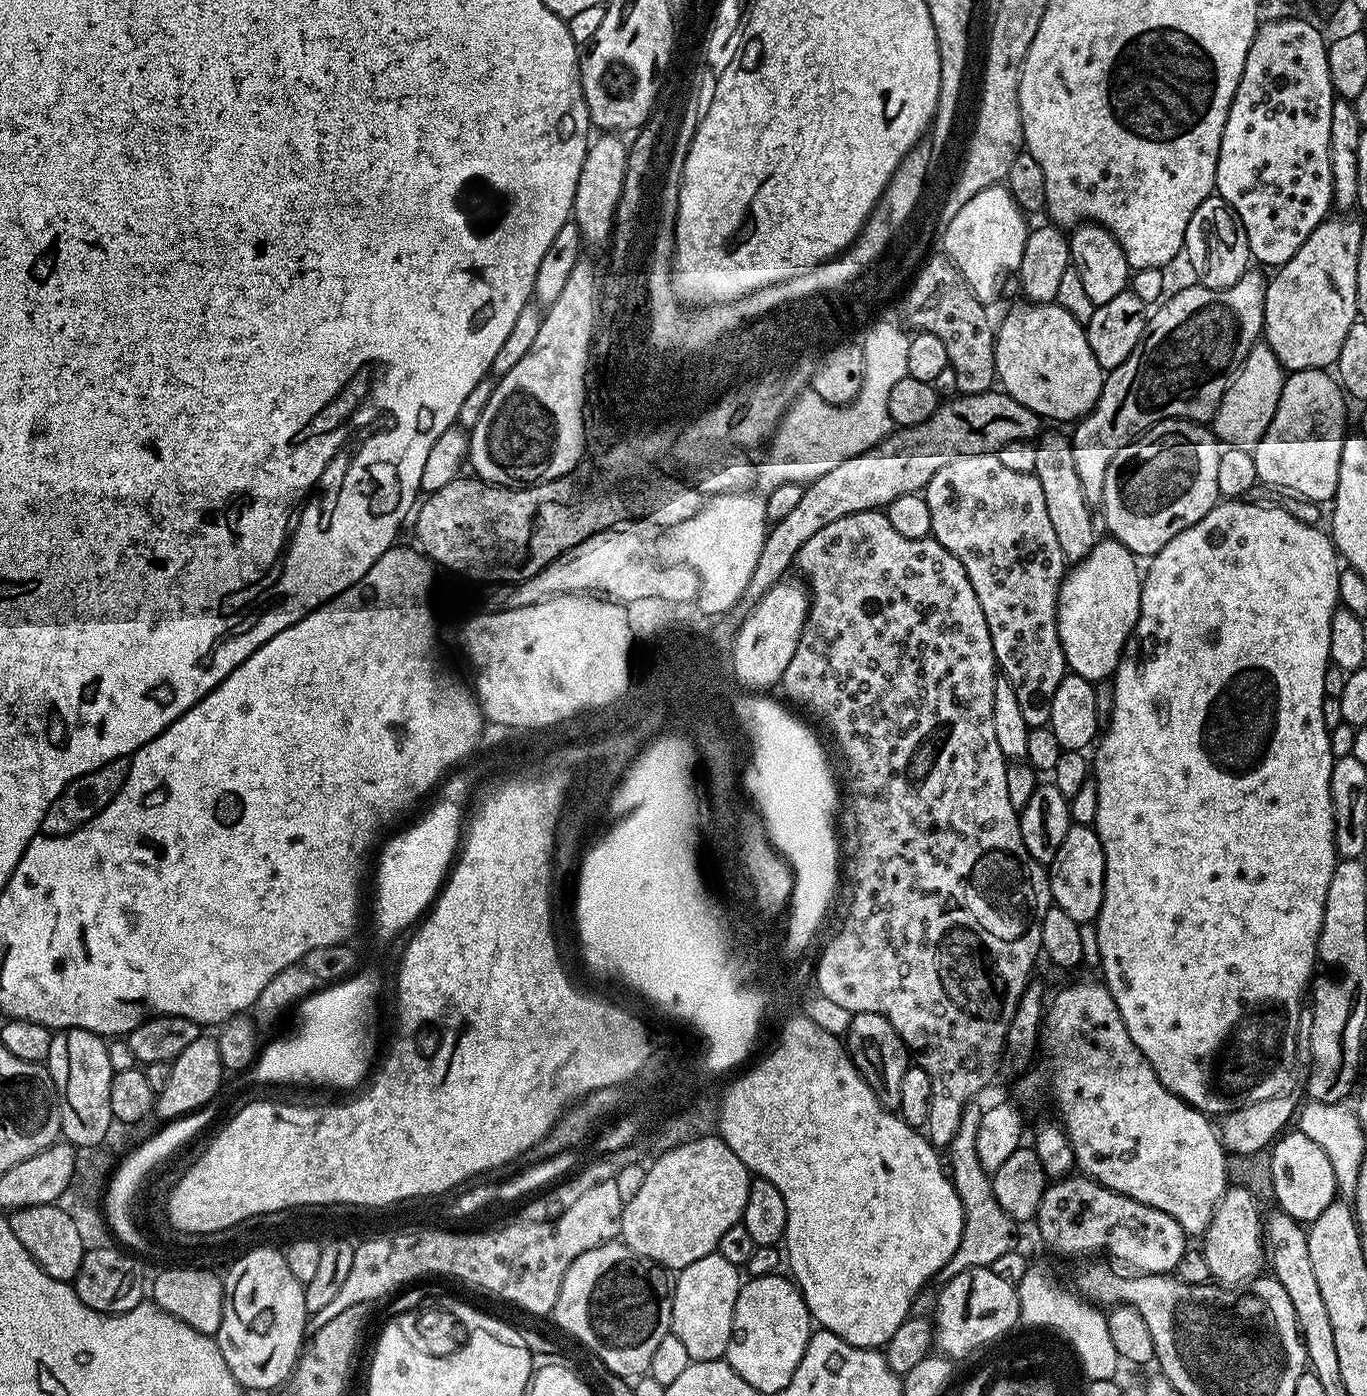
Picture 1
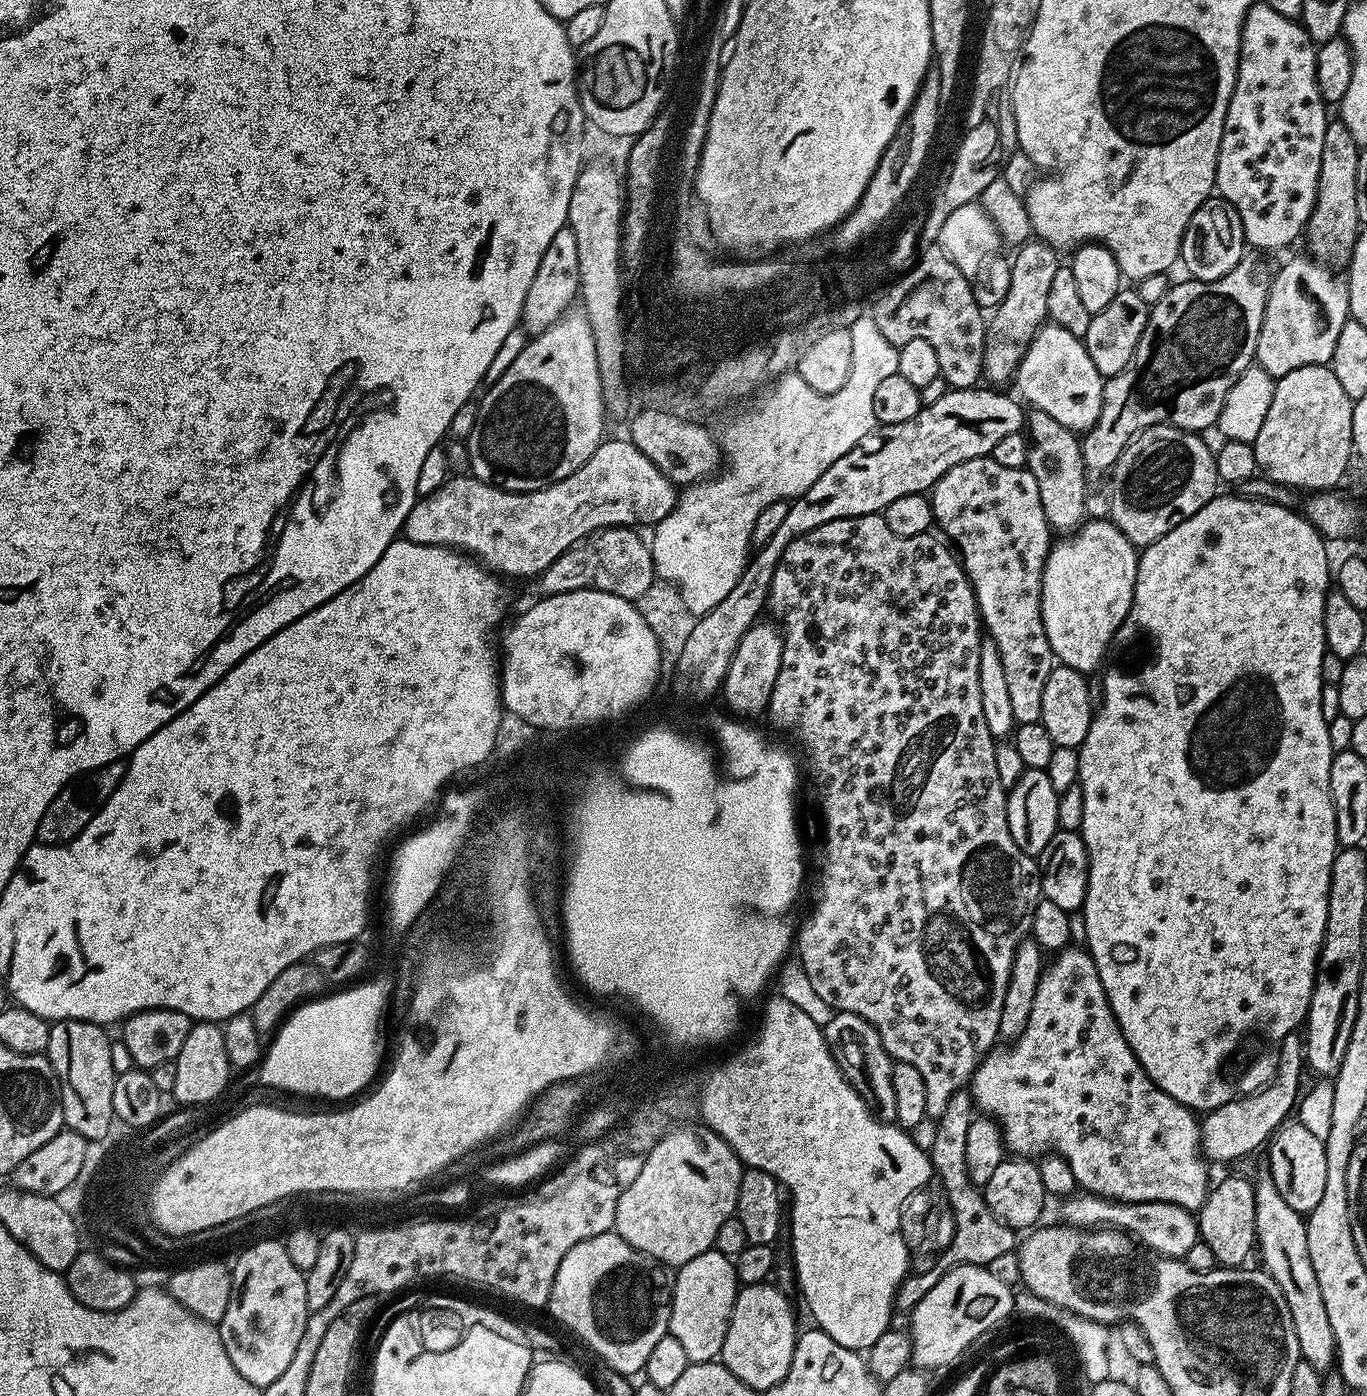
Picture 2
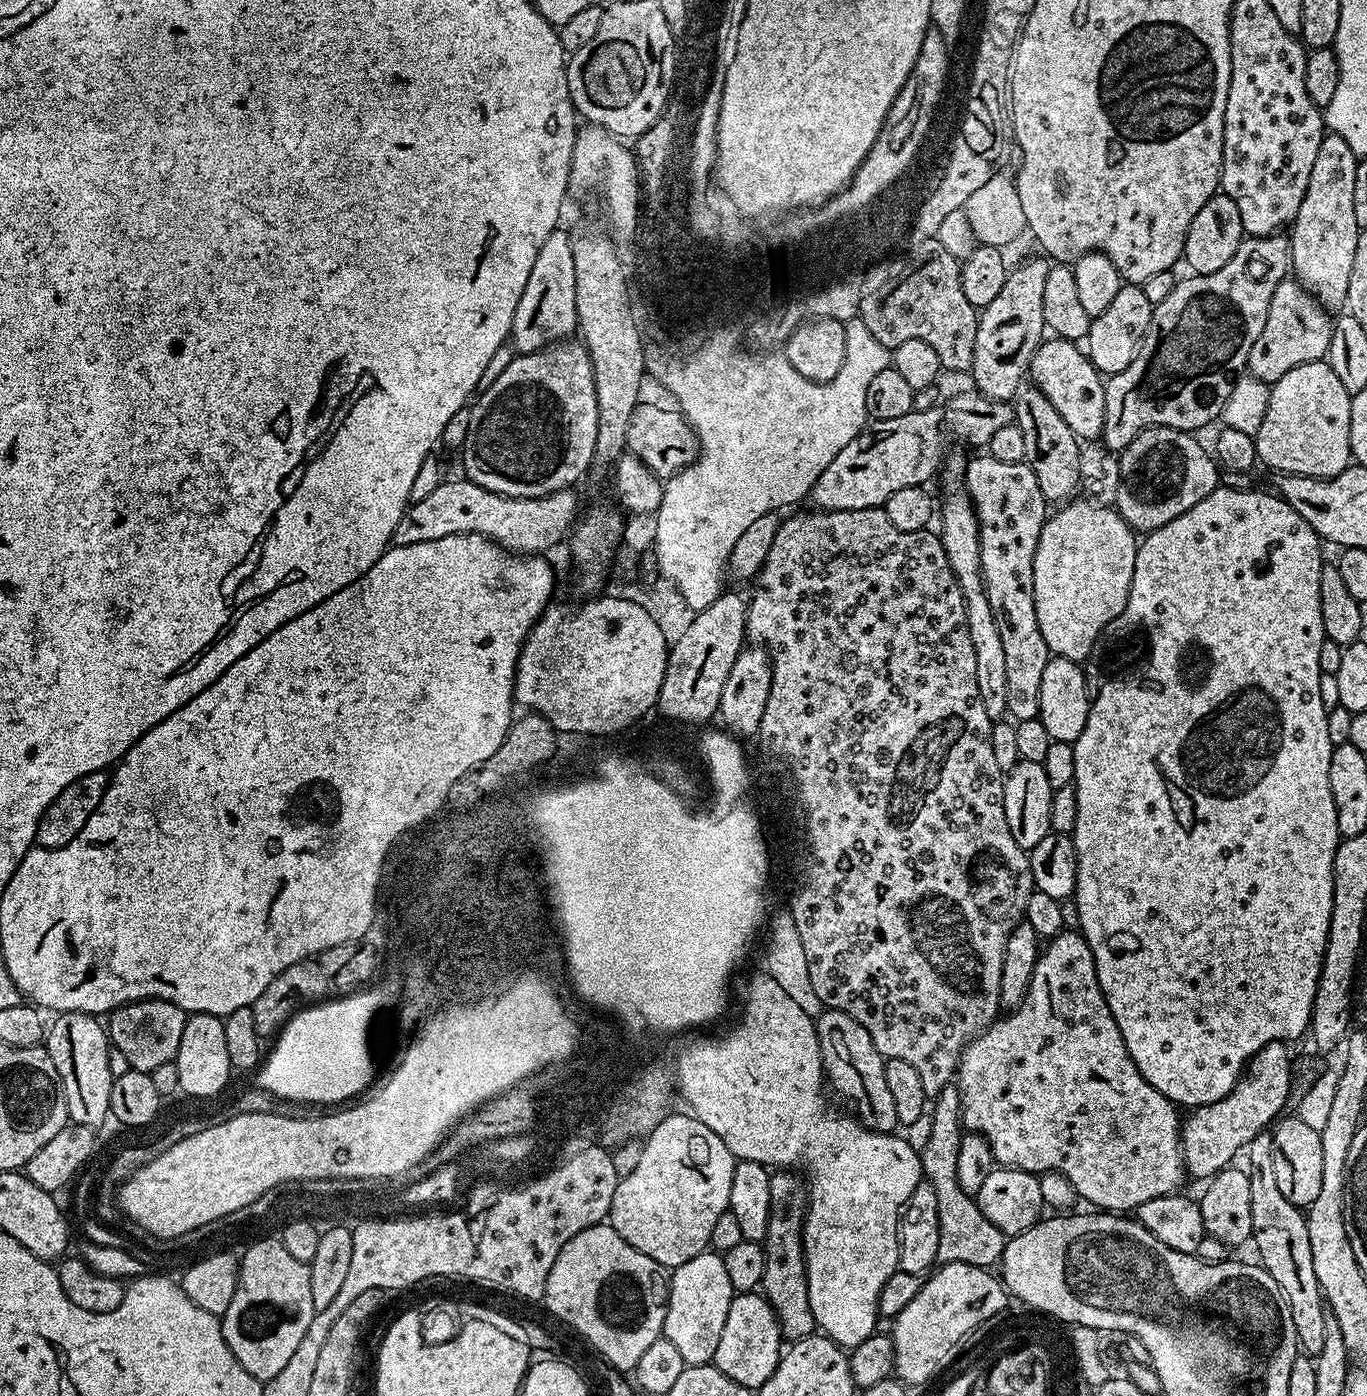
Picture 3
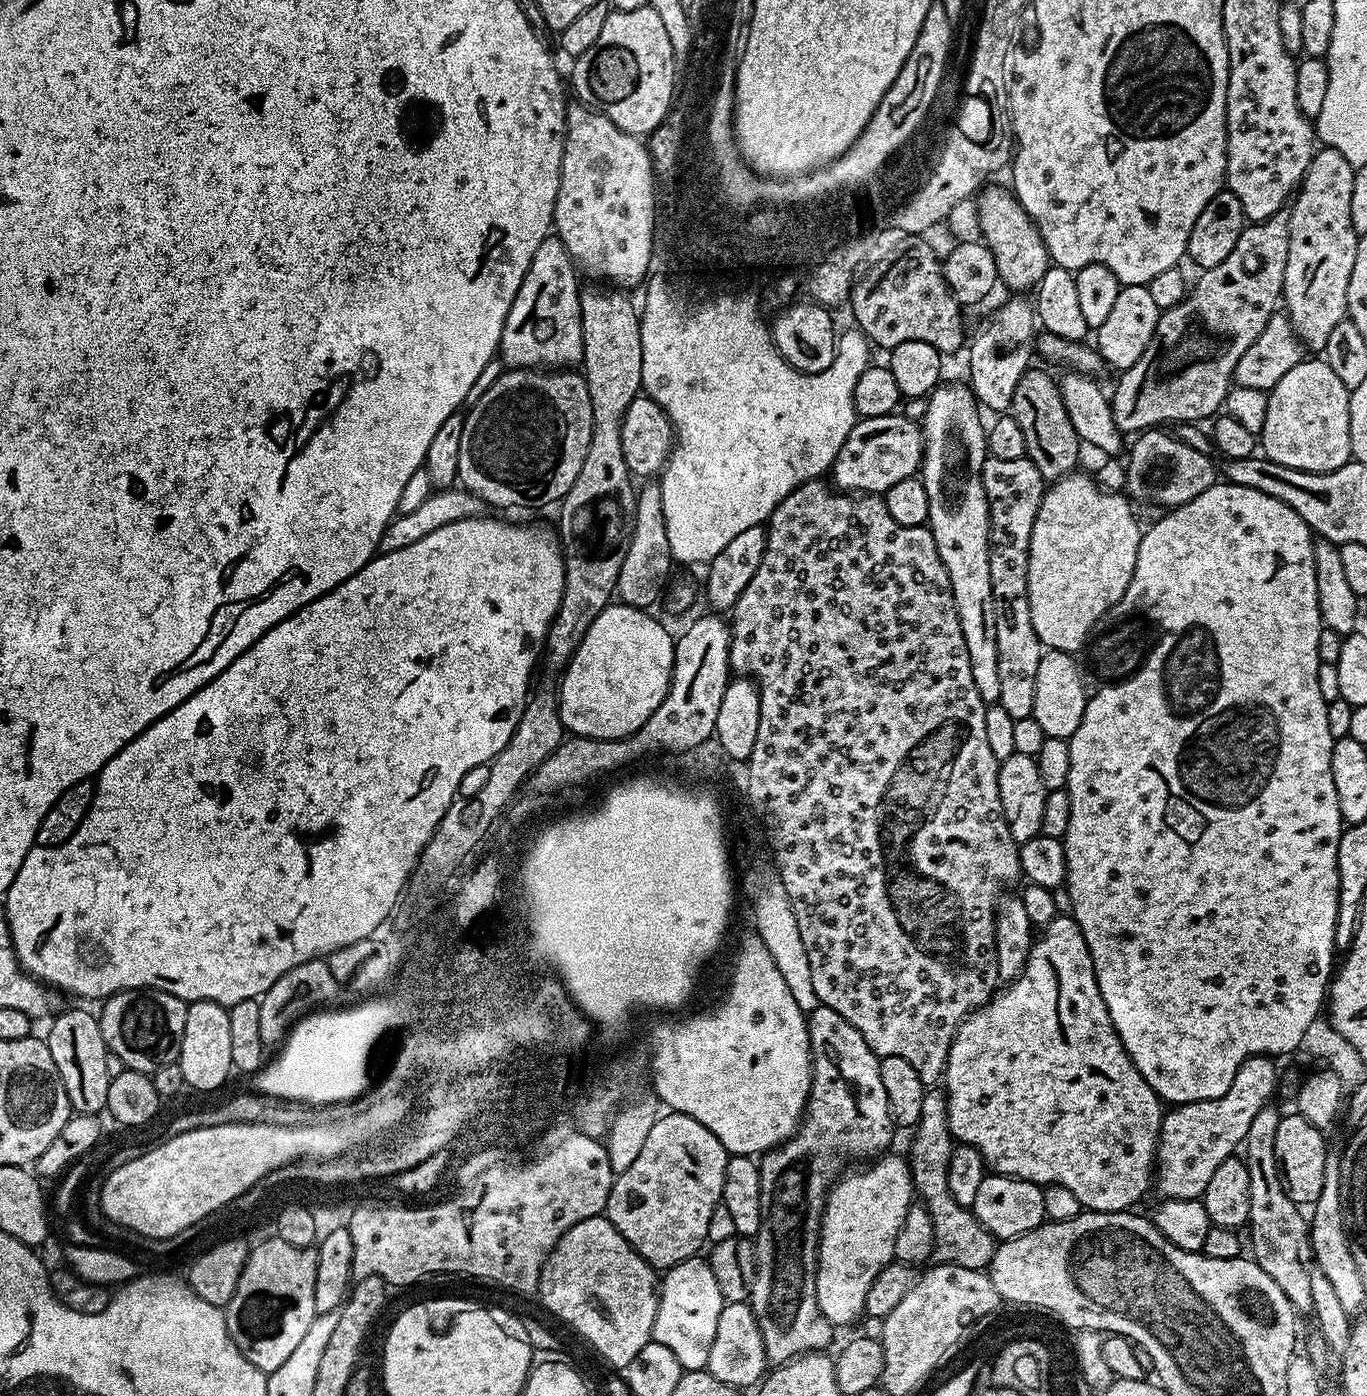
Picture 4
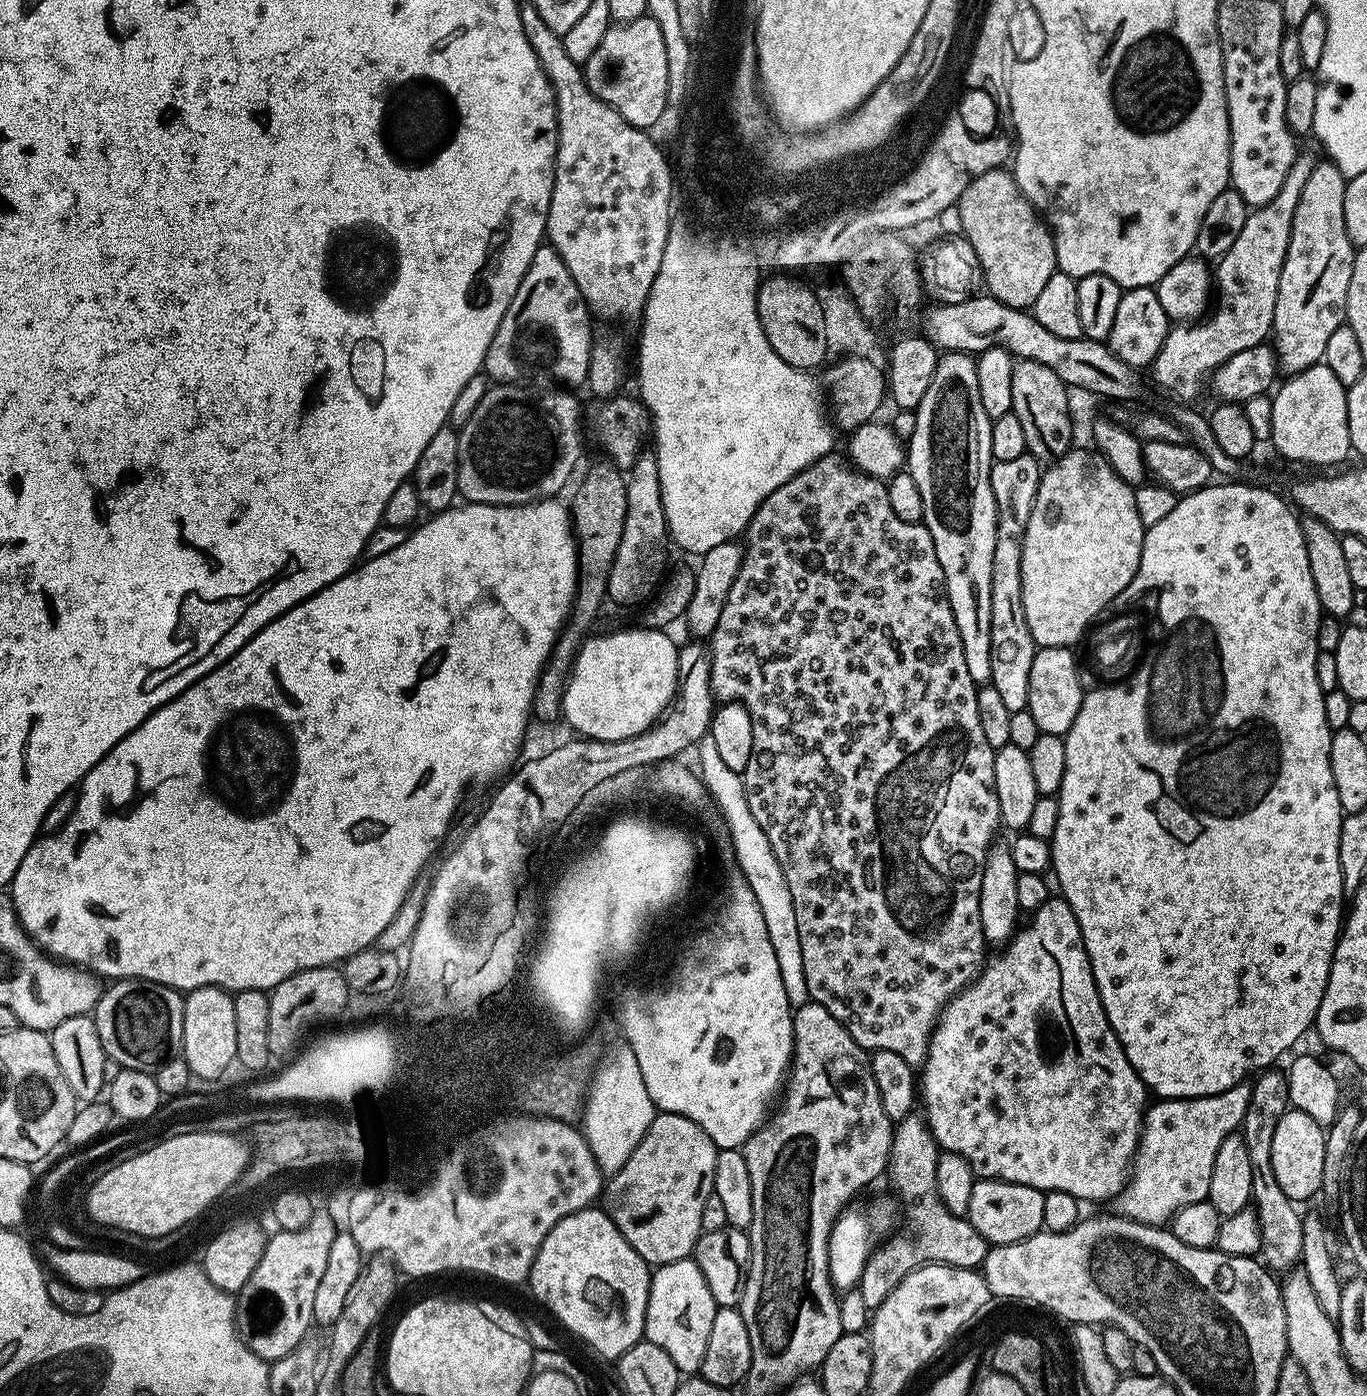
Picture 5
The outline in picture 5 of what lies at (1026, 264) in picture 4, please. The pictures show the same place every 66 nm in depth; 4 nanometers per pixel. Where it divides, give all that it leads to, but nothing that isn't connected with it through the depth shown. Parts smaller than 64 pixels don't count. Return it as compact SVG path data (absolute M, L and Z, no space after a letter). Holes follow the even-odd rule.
M996 167L973 177L956 205L960 212L963 235L974 246L983 268L987 293L1009 307L1029 309L1046 286L1047 279L1057 271L1057 252L1050 227L1022 194L1015 175L1009 169L1006 171L1006 168Z

